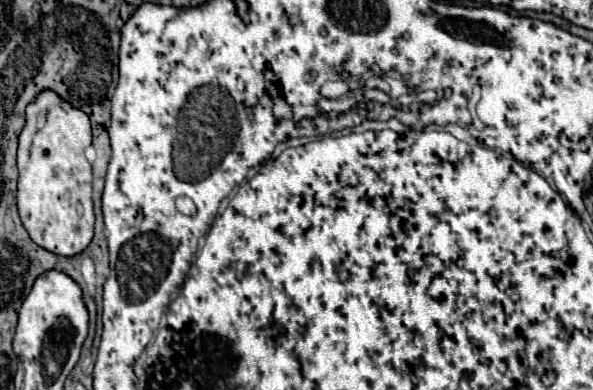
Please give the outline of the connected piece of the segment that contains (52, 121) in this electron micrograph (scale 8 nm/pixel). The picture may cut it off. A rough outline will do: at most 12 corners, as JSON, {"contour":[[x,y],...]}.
{"contour":[[54,89],[26,105],[18,211],[78,255],[94,235],[90,119]]}

